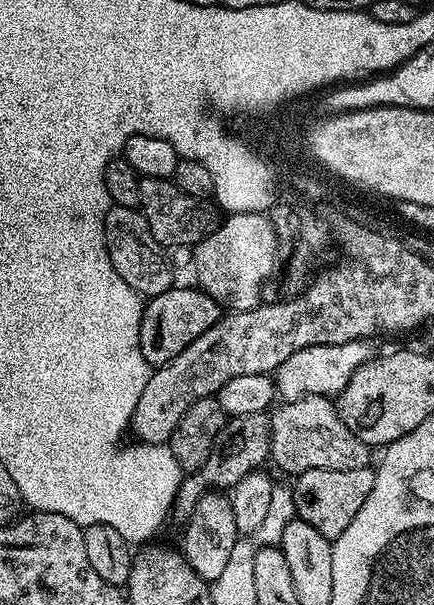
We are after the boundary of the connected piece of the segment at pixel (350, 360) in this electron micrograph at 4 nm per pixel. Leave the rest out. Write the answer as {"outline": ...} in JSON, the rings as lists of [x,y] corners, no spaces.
{"outline":[[[365,339],[351,341],[350,343],[334,343],[333,345],[315,345],[314,347],[302,347],[302,351],[294,351],[286,363],[276,368],[274,380],[276,391],[281,402],[297,401],[306,395],[322,395],[335,398],[336,394],[350,383],[350,375],[358,371],[367,361],[374,356],[373,342]]]}

